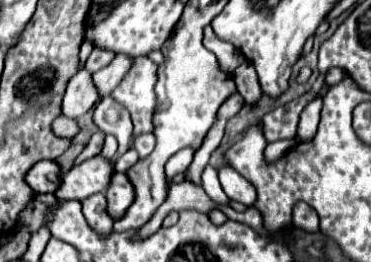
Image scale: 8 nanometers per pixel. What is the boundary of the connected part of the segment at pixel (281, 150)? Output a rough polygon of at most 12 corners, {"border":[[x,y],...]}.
{"border":[[294,139],[274,141],[266,147],[264,155],[268,161],[282,157],[290,147]]}

